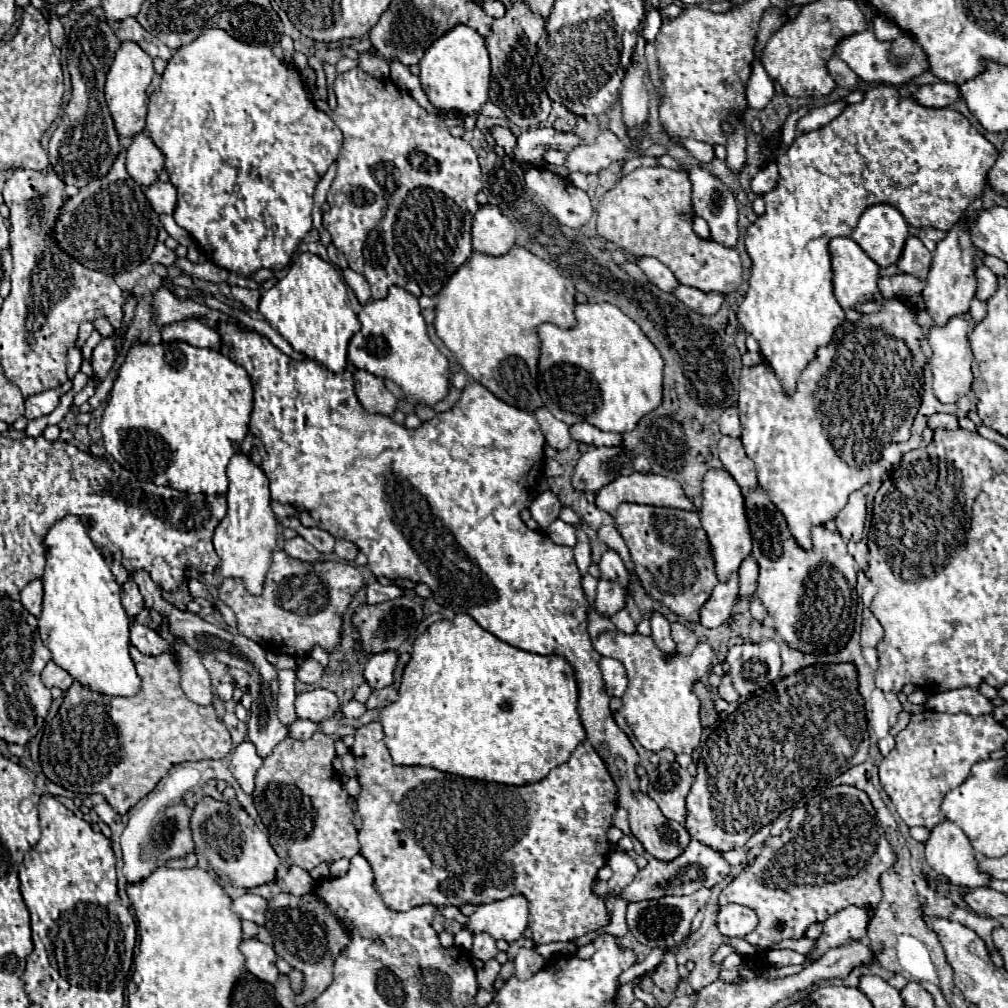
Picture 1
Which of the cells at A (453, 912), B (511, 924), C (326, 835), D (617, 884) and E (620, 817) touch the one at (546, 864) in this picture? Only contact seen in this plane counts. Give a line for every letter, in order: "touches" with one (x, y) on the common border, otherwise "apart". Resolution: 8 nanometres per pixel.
A: touches (449, 905)
B: touches (509, 897)
C: touches (358, 841)
D: touches (594, 892)
E: touches (613, 815)

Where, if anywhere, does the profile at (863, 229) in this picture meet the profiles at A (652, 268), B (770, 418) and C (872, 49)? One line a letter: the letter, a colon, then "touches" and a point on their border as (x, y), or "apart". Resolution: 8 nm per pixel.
A: apart
B: apart
C: apart

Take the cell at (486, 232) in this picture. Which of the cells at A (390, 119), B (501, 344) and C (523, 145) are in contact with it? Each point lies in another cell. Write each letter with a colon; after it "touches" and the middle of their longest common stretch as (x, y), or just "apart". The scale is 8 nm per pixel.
A: touches (471, 228)
B: touches (494, 255)
C: apart

